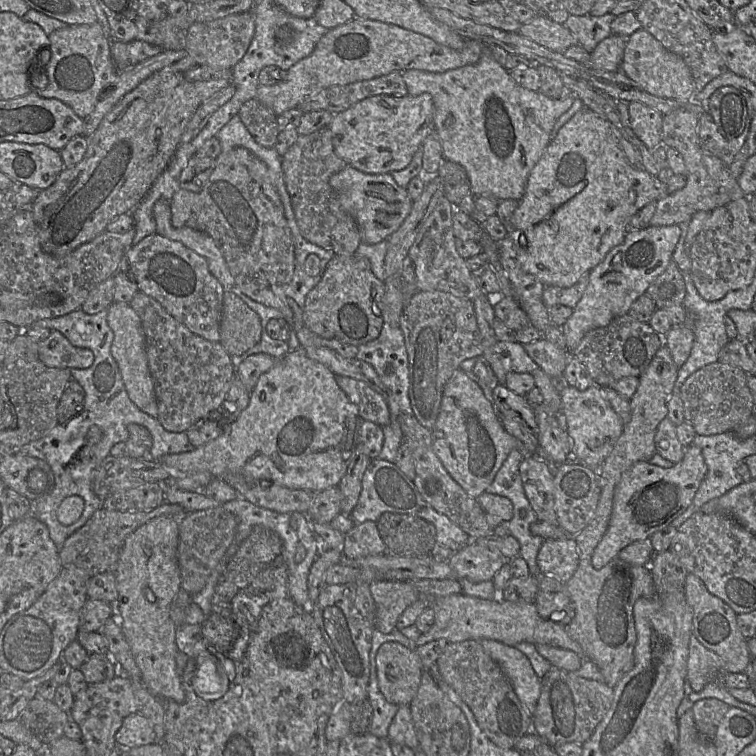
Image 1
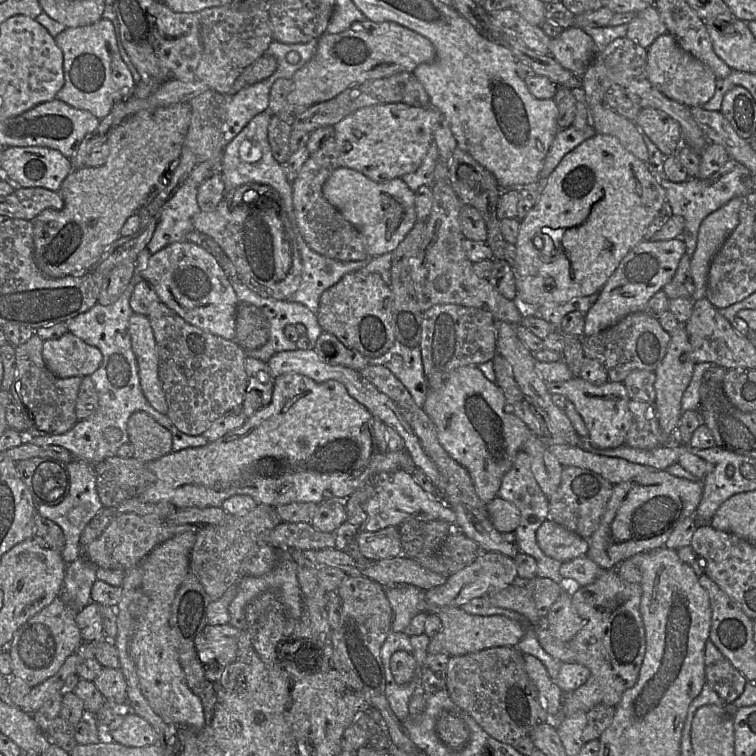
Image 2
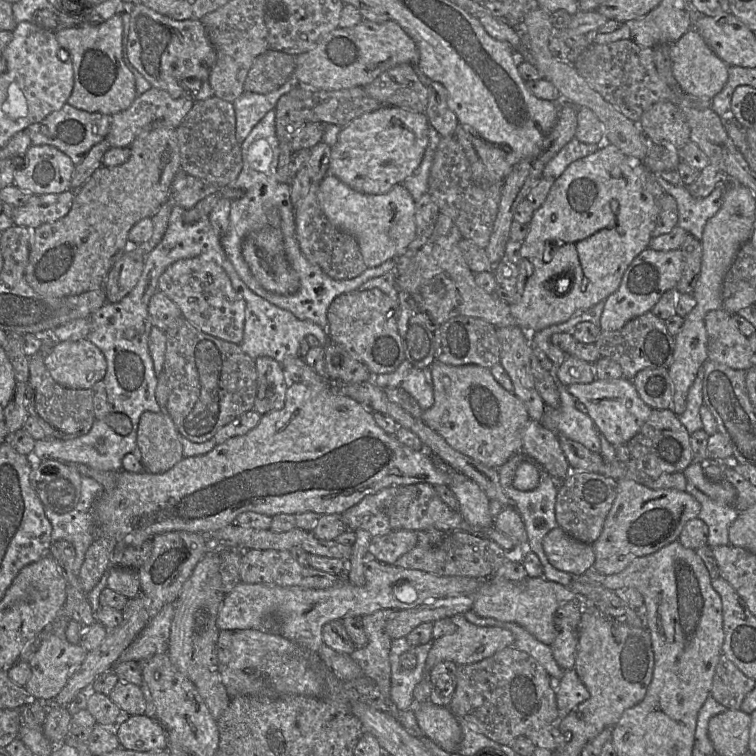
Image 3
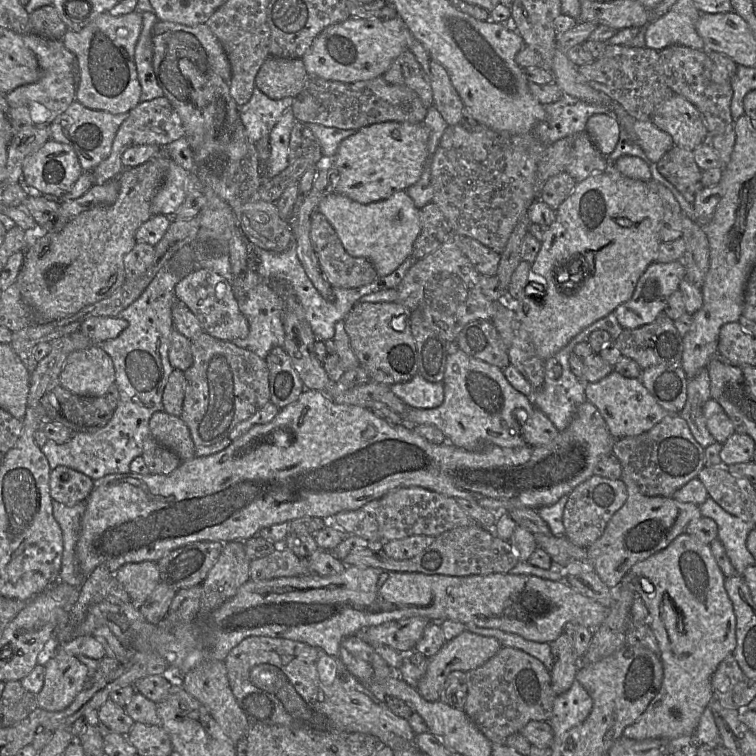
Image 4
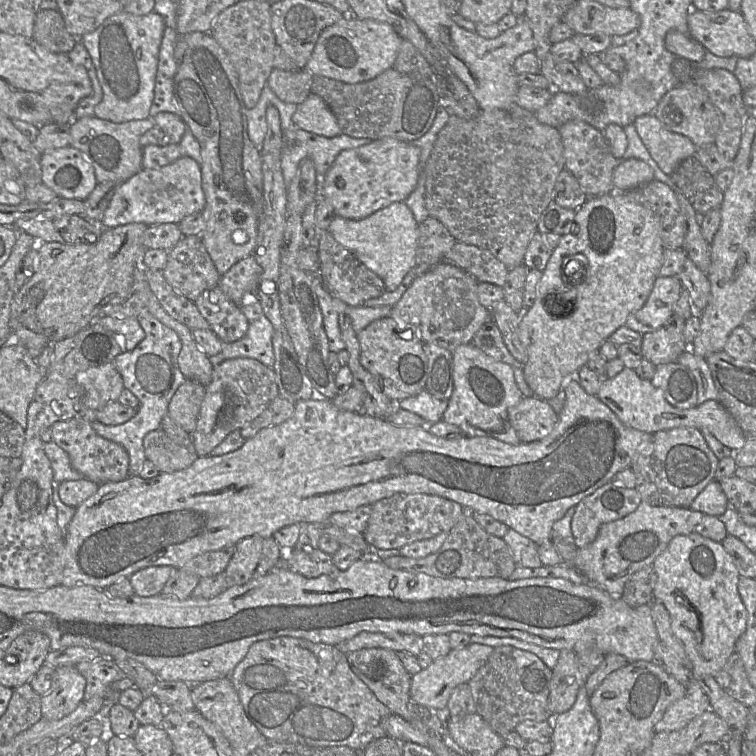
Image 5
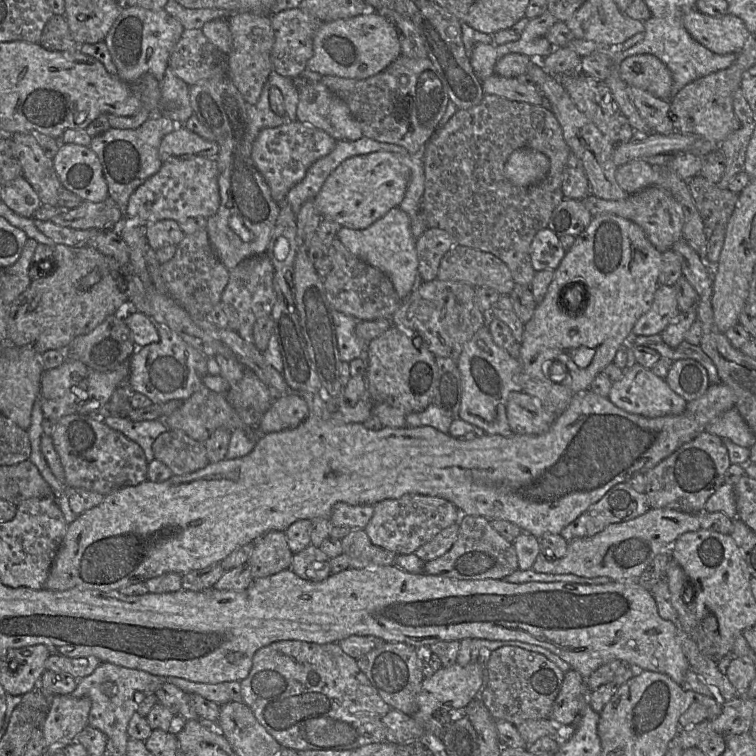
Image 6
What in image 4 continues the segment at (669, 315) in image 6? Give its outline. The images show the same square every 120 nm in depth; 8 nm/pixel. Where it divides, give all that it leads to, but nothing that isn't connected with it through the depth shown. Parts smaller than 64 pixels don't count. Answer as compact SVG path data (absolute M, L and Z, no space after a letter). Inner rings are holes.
M681 261L670 263L651 263L639 278L632 297L614 310L614 315L624 330L634 329L653 322L658 315L663 313L668 298L679 289L680 282L685 279L685 268Z

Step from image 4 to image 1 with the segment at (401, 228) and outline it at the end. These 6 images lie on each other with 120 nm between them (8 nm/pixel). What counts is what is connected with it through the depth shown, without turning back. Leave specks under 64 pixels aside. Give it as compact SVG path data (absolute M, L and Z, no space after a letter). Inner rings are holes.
M347 165L330 177L329 184L342 208L354 218L361 240L368 244L387 240L411 211L412 200L406 188L399 186L390 173L370 174Z

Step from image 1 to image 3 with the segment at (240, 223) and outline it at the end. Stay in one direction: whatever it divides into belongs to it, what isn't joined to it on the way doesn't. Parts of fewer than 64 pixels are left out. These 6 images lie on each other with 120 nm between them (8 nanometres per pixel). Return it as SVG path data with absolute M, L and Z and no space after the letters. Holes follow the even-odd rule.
M262 226L250 232L242 241L241 252L253 276L265 290L287 295L299 289L299 276L287 259L280 226Z

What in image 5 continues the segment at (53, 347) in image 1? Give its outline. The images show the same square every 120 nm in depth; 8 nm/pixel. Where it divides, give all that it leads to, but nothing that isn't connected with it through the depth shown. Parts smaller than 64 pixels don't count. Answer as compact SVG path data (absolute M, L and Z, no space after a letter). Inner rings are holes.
M113 363L79 371L74 380L84 389L84 395L73 400L79 400L82 405L92 410L99 410L108 402L118 401L125 388L122 377Z

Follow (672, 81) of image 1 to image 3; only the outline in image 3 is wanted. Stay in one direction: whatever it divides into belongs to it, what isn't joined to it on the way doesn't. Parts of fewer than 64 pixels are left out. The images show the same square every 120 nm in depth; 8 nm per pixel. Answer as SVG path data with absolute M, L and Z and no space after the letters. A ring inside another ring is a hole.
M689 30L679 40L671 43L670 48L673 75L685 93L712 99L722 91L728 80L729 65L714 53L697 30Z

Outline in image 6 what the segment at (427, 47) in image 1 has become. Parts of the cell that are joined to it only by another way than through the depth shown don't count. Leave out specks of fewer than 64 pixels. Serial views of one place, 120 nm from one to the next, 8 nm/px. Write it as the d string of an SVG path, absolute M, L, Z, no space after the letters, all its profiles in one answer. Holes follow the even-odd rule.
M374 10L350 18L322 23L313 40L313 55L306 69L351 80L365 80L379 74L401 55L401 45L393 26Z

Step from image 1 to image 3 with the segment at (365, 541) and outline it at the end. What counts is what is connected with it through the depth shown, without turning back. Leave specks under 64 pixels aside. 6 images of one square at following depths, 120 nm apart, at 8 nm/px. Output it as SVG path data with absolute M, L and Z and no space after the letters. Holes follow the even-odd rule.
M392 530L385 535L371 538L369 554L382 563L394 564L418 543L419 538L417 532L410 530Z

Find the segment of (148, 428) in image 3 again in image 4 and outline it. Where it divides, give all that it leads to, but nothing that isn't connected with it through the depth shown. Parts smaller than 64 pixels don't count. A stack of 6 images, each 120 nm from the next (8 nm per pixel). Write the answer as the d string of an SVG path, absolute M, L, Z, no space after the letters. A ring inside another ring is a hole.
M155 412L149 420L150 436L160 445L176 453L182 461L195 457L190 432L180 417Z

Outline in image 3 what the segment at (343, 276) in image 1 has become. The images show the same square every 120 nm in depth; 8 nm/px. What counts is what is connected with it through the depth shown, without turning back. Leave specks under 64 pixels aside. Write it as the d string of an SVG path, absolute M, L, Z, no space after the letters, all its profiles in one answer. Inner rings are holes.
M378 288L342 293L327 310L328 337L364 363L373 376L392 373L406 360L398 330L399 313L398 297L392 298Z

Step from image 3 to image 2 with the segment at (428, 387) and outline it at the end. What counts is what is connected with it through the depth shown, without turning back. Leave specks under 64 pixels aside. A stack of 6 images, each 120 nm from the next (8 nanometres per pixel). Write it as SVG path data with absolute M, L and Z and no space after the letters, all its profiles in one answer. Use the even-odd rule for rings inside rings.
M396 340L384 355L369 358L369 364L382 365L407 388L413 400L423 407L427 397L427 383L419 348L409 348Z

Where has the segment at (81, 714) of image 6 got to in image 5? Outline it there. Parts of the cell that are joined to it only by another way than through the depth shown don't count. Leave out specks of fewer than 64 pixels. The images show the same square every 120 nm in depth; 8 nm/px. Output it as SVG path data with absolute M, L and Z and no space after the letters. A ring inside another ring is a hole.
M76 666L56 668L52 689L41 696L42 717L59 720L72 713L84 701L86 679Z

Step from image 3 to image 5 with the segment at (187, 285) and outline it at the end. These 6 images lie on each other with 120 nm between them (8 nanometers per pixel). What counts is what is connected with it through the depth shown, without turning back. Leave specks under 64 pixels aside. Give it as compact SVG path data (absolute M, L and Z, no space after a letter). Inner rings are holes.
M220 285L203 292L194 304L222 342L237 341L247 333L248 318L240 306L224 294Z

